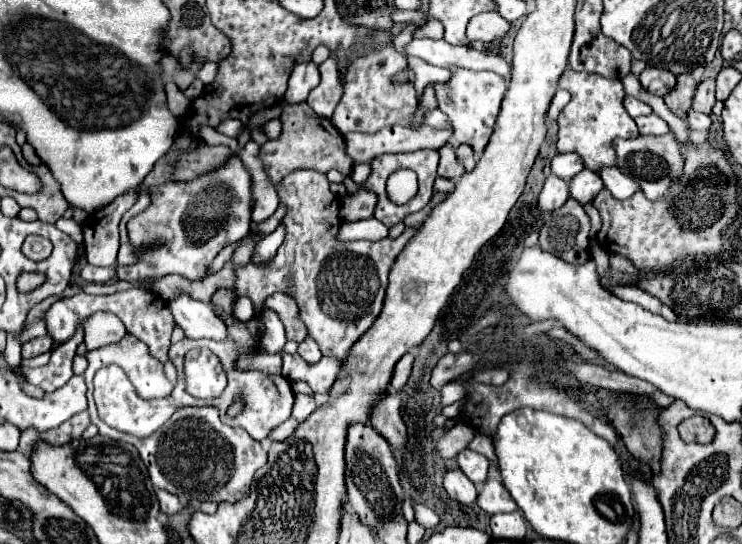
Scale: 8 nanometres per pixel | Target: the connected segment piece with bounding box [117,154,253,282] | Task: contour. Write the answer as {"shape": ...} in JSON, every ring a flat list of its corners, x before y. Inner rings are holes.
{"shape":[[231,154,217,170,201,174,189,182,169,182,147,190,151,206,129,222,129,236,137,246,145,246,147,240,165,240,163,248,155,248,141,254,141,260,133,266,119,266,117,276,121,280,149,280,167,274,181,274,189,280,207,276,211,260,221,248,243,240,251,232,251,174,243,166,237,154]]}

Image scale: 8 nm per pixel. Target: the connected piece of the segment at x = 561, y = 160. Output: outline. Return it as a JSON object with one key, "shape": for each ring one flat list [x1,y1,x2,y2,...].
{"shape":[[557,154,551,162,551,170,555,176,559,176,561,180,571,180,575,174,579,174,583,170,583,160,581,156,575,154]]}

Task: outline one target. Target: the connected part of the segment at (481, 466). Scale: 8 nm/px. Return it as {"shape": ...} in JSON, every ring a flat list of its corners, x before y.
{"shape":[[467,448,467,450,459,452,457,464,459,464,459,468,467,474,467,478,477,488,483,486,483,482,487,480,487,470,489,470,489,460,485,456,481,456,481,454,477,454,477,452,473,452,473,450]]}

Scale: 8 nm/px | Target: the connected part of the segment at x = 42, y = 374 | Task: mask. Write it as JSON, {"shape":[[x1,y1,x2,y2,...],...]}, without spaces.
{"shape":[[83,326,77,328,77,332,71,340,57,344,57,348,51,350,49,364,45,364,41,368,33,368,33,370,23,370,29,384,41,388,45,394,61,388,73,376,71,362,73,362,73,356,77,352,77,346,81,342,83,342]]}

